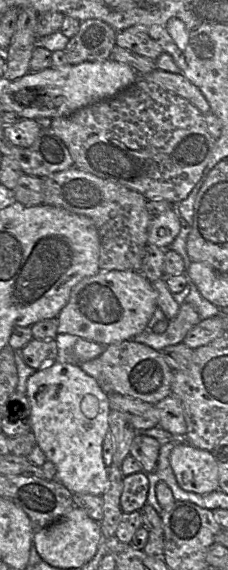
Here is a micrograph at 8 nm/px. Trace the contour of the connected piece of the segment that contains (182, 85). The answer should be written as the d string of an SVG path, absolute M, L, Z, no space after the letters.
M155 69L147 74L139 74L139 78L153 82L165 90L183 97L192 103L203 115L211 112L210 105L203 93L182 73L172 73Z

